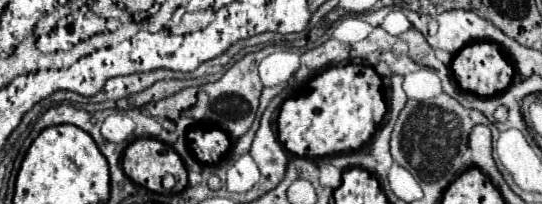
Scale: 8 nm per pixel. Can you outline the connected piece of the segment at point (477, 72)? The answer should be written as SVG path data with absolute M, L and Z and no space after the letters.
M472 42L452 60L452 72L462 90L478 96L494 96L506 90L514 78L514 66L494 42Z

